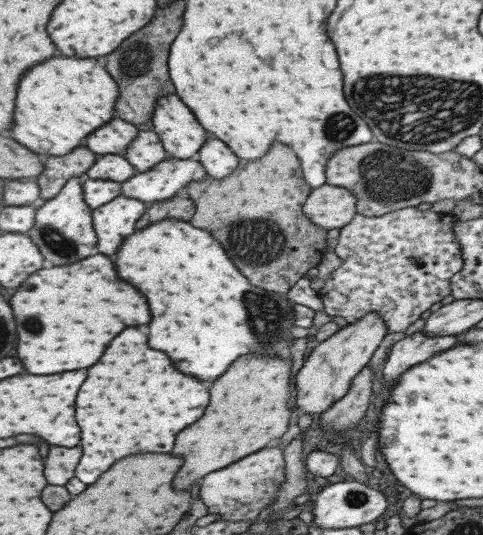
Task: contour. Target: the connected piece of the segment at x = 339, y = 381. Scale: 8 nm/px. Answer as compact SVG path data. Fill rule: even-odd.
M368 313L356 323L339 328L334 335L314 347L305 357L302 368L296 373L296 409L301 414L324 414L335 405L350 389L352 379L366 367L388 333L386 321L378 313Z

